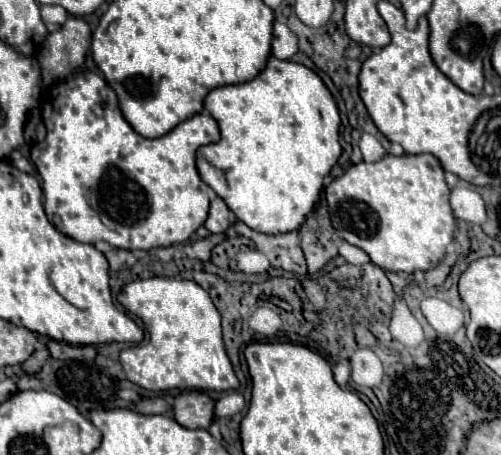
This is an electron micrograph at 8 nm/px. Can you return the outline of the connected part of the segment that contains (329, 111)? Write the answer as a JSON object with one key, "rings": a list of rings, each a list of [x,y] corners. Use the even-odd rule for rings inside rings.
{"rings":[[[272,55],[254,79],[212,89],[204,99],[204,109],[220,127],[220,139],[200,147],[196,153],[196,167],[204,183],[208,183],[250,229],[270,235],[300,229],[306,215],[320,199],[324,177],[342,153],[338,143],[338,105],[322,79],[300,63],[280,61]]]}

